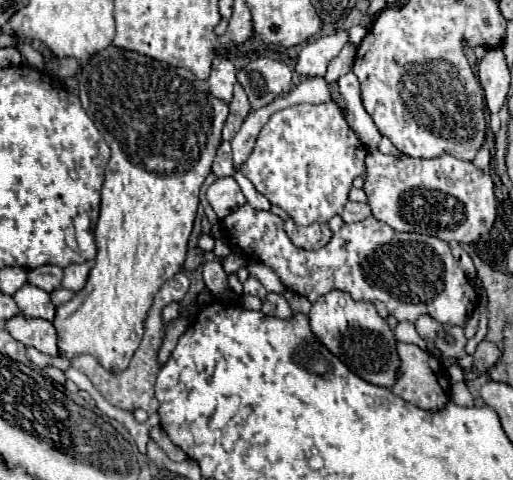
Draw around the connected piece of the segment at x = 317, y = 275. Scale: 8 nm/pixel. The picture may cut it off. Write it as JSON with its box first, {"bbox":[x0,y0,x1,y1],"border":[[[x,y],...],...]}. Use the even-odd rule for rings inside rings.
{"bbox":[223,204,477,326],"border":[[[249,204],[233,210],[227,214],[223,220],[223,230],[229,238],[231,246],[237,246],[243,254],[255,254],[255,258],[269,266],[283,282],[283,286],[295,294],[305,296],[311,304],[329,294],[333,288],[349,292],[353,300],[365,300],[373,302],[381,318],[395,316],[399,322],[415,322],[421,314],[429,314],[433,320],[441,324],[453,324],[453,326],[463,326],[467,316],[475,310],[477,306],[477,294],[467,280],[465,272],[457,266],[457,260],[453,258],[449,244],[439,240],[437,236],[423,236],[415,232],[397,232],[389,224],[379,222],[377,218],[365,218],[361,222],[353,224],[343,224],[341,230],[333,234],[327,246],[319,250],[303,250],[297,248],[285,230],[281,228],[281,218],[275,216],[273,212],[263,212],[255,210]]]}

